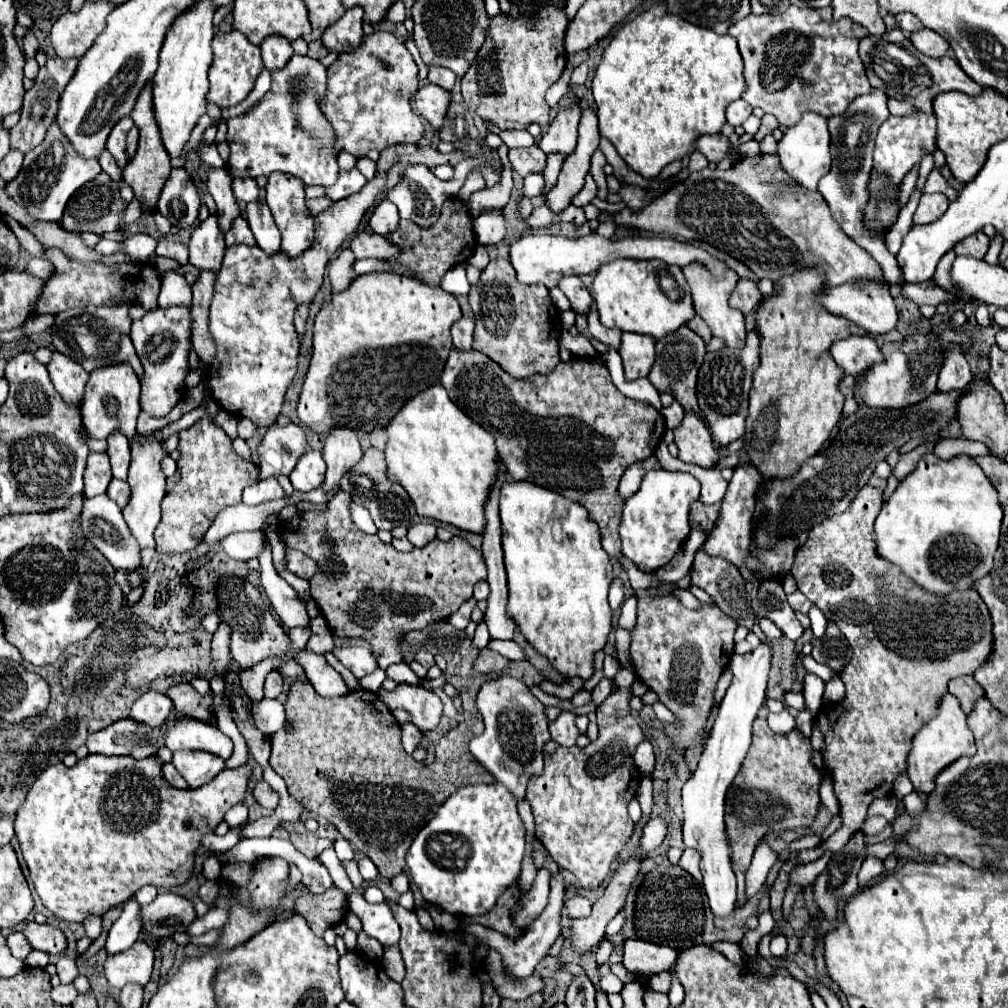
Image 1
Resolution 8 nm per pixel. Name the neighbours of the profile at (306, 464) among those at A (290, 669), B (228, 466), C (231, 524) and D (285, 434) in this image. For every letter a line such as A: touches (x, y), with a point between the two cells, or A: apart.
A: apart
B: apart
C: touches (307, 491)
D: touches (297, 461)

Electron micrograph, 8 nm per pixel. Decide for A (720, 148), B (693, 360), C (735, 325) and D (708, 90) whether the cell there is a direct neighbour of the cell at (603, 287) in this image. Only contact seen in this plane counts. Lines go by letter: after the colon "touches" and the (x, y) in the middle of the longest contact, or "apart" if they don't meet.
A: apart
B: touches (671, 333)
C: touches (693, 306)
D: apart

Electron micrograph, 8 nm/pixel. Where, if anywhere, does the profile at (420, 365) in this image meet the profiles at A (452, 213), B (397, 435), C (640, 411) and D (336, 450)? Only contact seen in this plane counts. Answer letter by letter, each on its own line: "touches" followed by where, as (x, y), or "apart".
A: touches (429, 284)
B: touches (409, 399)
C: touches (444, 366)
D: touches (343, 427)

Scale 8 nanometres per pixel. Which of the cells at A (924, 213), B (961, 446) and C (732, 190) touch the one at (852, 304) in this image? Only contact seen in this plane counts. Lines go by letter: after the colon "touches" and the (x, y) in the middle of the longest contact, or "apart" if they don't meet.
A: apart
B: apart
C: touches (854, 282)

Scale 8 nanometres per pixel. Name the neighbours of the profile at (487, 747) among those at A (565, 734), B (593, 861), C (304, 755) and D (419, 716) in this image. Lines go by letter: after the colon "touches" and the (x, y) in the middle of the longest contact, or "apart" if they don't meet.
A: touches (549, 731)
B: touches (537, 773)
C: touches (473, 754)
D: apart

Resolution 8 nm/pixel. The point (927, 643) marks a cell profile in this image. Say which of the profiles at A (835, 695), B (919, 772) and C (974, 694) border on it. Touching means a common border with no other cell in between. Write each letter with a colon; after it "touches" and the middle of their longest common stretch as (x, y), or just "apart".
A: touches (844, 694)
B: touches (922, 728)
C: touches (954, 678)

